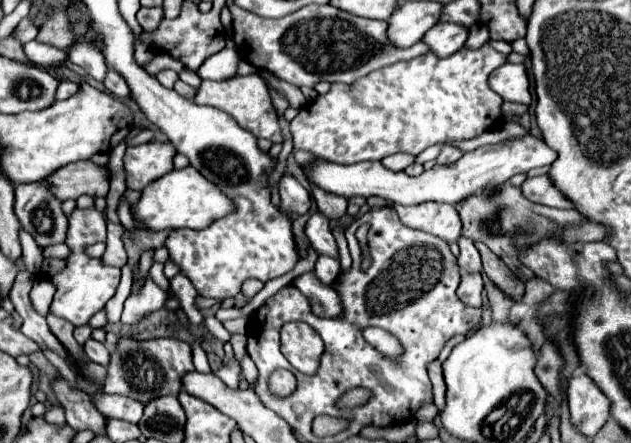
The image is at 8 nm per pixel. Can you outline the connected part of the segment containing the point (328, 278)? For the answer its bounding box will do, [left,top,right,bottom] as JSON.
[315,254,341,284]

